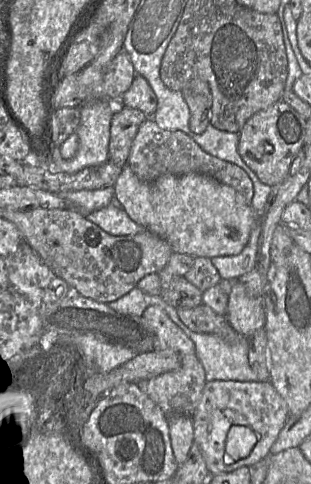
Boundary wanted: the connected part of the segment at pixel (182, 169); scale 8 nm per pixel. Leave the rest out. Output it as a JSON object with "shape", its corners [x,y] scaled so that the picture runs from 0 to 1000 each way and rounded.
{"shape":[[[473,242],[450,258],[424,293],[408,337],[457,376],[486,376],[527,362],[582,364],[643,357],[740,384],[781,407],[794,421],[807,424],[817,403],[814,378],[785,351],[662,316],[592,273],[514,264],[489,242]]]}

